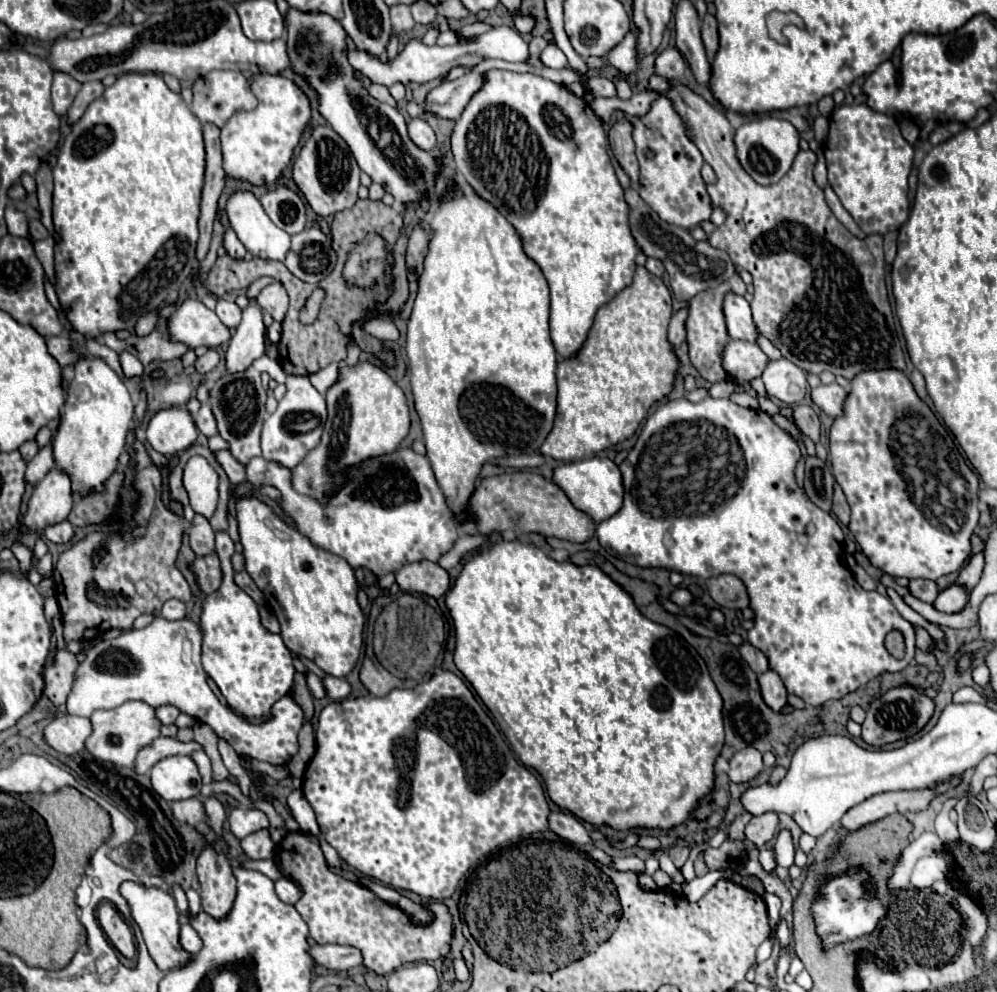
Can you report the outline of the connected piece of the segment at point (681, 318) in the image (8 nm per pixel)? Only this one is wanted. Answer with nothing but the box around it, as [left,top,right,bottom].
[668,307,688,349]

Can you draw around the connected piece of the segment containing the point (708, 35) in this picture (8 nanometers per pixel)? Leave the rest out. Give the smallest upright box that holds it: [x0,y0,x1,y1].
[702,15,718,61]

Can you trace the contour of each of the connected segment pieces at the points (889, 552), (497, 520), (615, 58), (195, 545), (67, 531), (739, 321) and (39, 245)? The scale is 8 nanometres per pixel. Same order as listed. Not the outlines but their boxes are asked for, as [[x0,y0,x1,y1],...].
[[830,369,980,579],[460,471,594,543],[586,29,638,75],[190,515,214,557],[44,521,74,543],[724,293,758,341],[34,237,56,285]]

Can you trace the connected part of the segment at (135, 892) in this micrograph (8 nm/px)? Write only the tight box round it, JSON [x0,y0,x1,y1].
[120,881,192,971]

